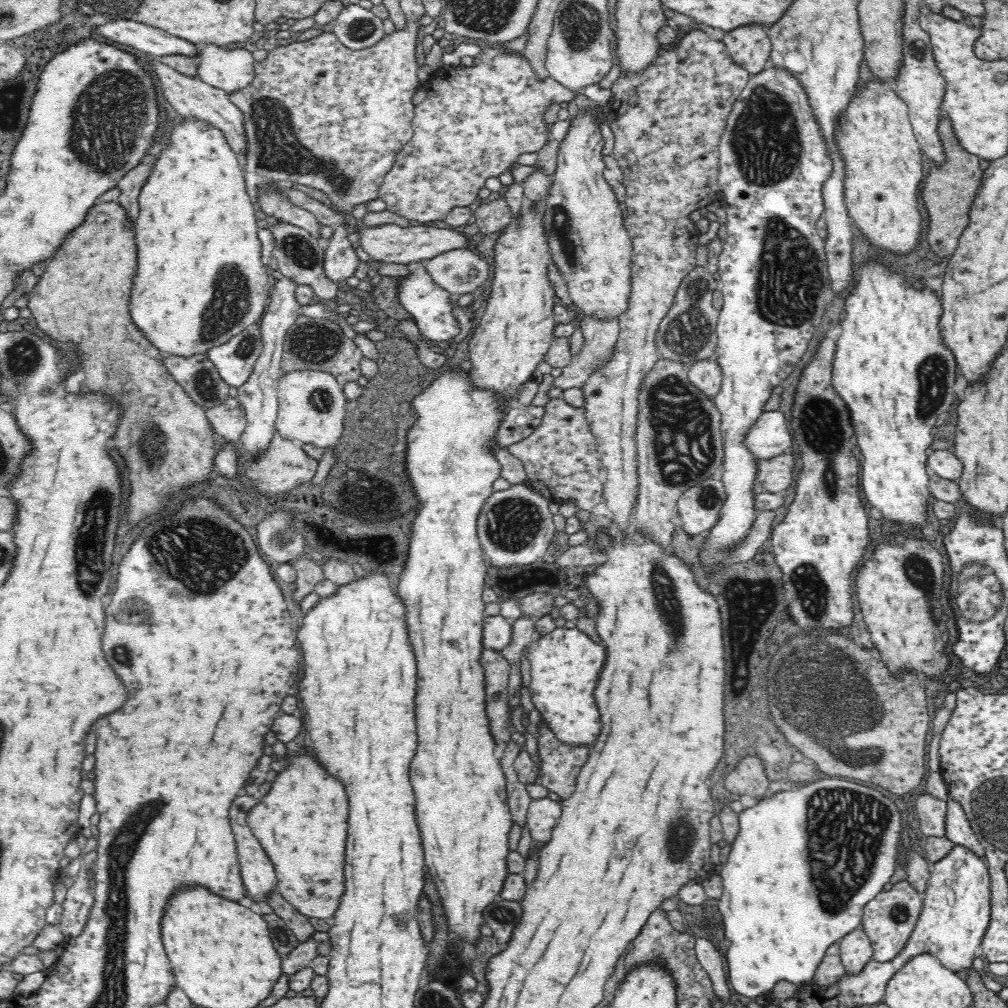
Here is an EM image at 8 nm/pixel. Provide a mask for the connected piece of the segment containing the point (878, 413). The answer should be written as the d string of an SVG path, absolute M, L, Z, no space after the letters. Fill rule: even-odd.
M864 260L862 267L857 271L858 284L854 286L854 290L845 298L844 306L846 316L841 320L840 326L842 334L836 341L836 352L832 367L832 384L836 392L844 399L854 434L857 438L857 446L860 447L864 459L862 461L862 490L864 496L872 507L877 508L883 514L883 521L890 520L894 524L906 524L906 526L914 526L914 528L922 528L926 526L926 510L928 510L928 498L930 498L929 478L926 473L927 456L926 449L934 440L933 429L936 420L940 414L948 412L950 405L954 404L954 380L957 380L957 366L954 360L954 354L942 344L942 334L940 334L940 316L942 316L942 303L938 295L928 288L914 289L906 286L904 280L906 276L900 272L892 272L890 266L876 262L876 260Z

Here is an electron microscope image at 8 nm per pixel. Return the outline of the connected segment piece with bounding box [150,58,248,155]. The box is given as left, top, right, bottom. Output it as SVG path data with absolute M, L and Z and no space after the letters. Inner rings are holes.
M156 58L150 62L156 78L158 78L158 86L162 88L164 98L172 105L176 112L182 115L183 118L198 118L206 121L210 125L220 129L224 137L227 139L228 145L237 154L248 154L248 143L246 143L246 132L244 128L244 115L230 100L230 96L220 88L209 86L202 82L199 78L193 78L181 74L173 70L171 66L162 63Z

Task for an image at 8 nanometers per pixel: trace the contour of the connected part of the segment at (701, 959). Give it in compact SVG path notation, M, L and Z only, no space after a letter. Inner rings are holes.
M695 938L695 951L698 962L711 978L715 996L723 1002L728 1002L730 1000L728 982L724 973L724 962L718 949L706 938Z

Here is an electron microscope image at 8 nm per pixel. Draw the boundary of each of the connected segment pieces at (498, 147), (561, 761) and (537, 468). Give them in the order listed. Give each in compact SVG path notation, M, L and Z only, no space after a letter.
M485 47L483 53L476 57L476 62L472 66L462 65L443 65L432 75L424 85L426 89L426 98L424 102L414 108L414 119L412 120L413 138L398 152L394 166L384 177L384 182L380 188L380 198L387 203L387 210L399 214L407 220L414 220L416 224L426 225L428 222L436 220L445 220L453 208L468 207L476 200L478 191L485 186L485 180L490 177L498 177L506 171L511 171L517 166L517 159L520 155L539 151L551 139L548 125L545 122L545 113L553 103L562 103L572 101L576 93L560 85L560 82L554 81L551 77L540 80L535 74L529 60L523 53L512 51L508 53L503 49L492 49Z
M545 720L541 723L536 737L542 770L540 782L548 790L556 792L561 800L570 798L575 791L577 775L590 754L590 746L582 748L564 744L548 728Z
M561 397L550 399L540 425L528 437L507 448L524 465L525 482L546 500L559 505L574 502L577 510L586 512L600 504L604 475L596 437L590 430L584 407L574 408Z

